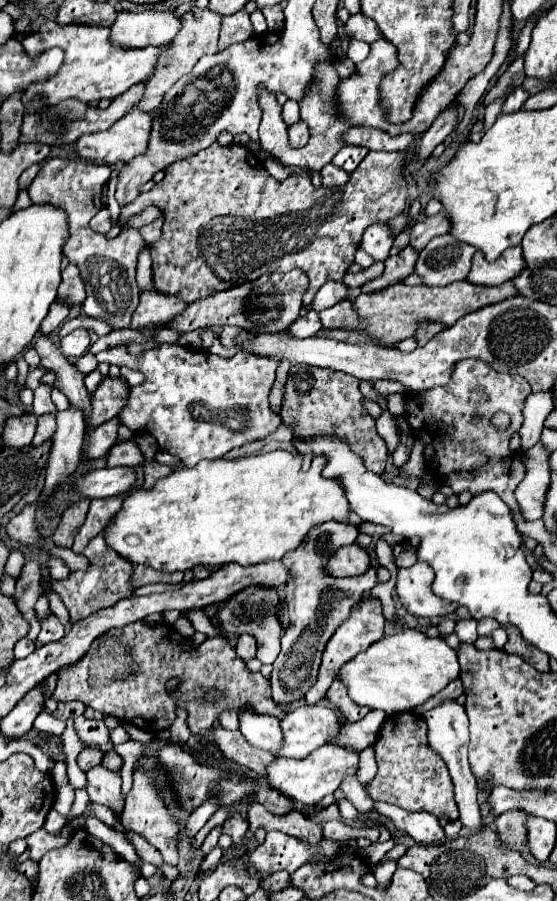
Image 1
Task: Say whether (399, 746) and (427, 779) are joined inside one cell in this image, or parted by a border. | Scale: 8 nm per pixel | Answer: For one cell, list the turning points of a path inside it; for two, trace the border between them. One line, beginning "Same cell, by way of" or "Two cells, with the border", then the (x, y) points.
Same cell, by way of (409, 773)

